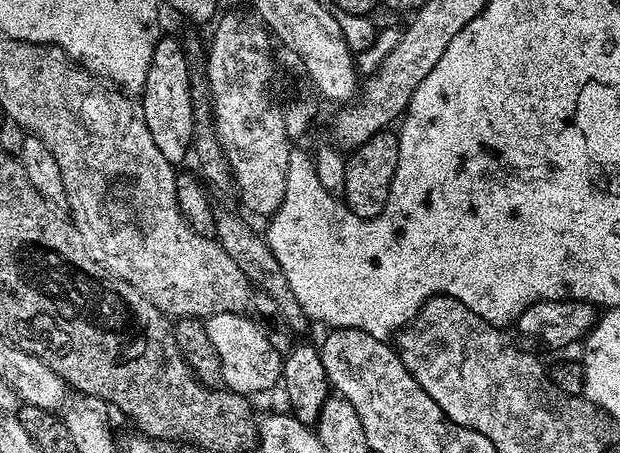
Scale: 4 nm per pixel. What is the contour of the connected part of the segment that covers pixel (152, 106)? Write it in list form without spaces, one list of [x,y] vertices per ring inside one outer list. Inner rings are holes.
[[[157,37],[156,47],[150,60],[150,68],[146,76],[146,84],[142,91],[142,109],[144,119],[150,128],[150,136],[154,136],[154,144],[158,144],[158,152],[166,156],[173,164],[180,164],[184,157],[189,157],[192,149],[192,129],[194,128],[194,112],[192,111],[192,71],[188,64],[188,54],[184,51],[183,41],[177,38]]]

